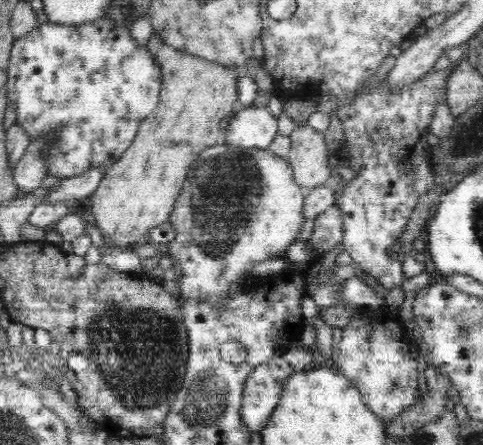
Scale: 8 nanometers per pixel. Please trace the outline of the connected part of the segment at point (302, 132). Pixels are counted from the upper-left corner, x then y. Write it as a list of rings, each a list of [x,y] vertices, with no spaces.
[[[298,126],[289,135],[291,147],[288,160],[296,183],[300,187],[316,188],[334,175],[328,163],[330,153],[324,142],[324,134],[306,126]]]

